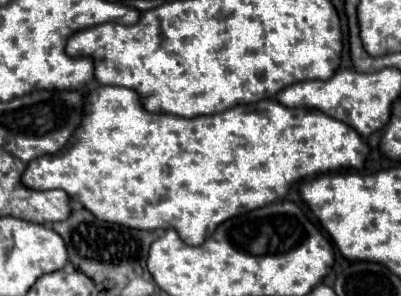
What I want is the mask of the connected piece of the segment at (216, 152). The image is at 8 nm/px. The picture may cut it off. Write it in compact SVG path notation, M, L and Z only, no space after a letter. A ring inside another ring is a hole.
M94 85L90 89L90 95L86 99L86 107L84 107L86 115L82 119L82 127L72 135L70 143L54 153L54 155L44 155L38 159L32 159L22 175L22 183L28 189L64 189L70 199L80 201L88 211L92 211L98 219L102 221L112 221L112 223L120 223L122 221L132 221L132 229L148 229L148 231L156 231L156 229L176 229L178 235L182 237L184 243L188 245L202 245L214 231L218 225L222 225L224 221L228 221L228 217L236 217L240 213L248 213L252 209L260 209L264 205L270 205L278 199L282 199L290 187L298 181L302 181L304 177L312 177L318 173L328 173L328 171L338 171L338 169L362 169L366 163L366 157L370 153L368 143L360 137L360 133L356 129L352 129L350 125L346 125L344 121L332 119L330 115L318 111L318 109L298 109L298 107L286 107L276 99L262 99L258 103L250 103L250 105L238 105L232 107L224 113L214 113L214 115L198 115L192 119L186 117L178 117L178 115L170 115L170 113L148 113L142 105L140 95L134 89L126 89L126 87L106 87L106 85Z

